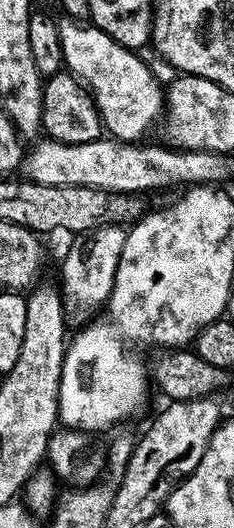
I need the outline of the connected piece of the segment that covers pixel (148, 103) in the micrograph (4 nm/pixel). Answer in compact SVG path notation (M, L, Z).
M62 19L57 25L59 43L63 46L64 67L69 75L76 76L89 90L97 104L97 112L101 115L104 131L114 140L122 142L141 142L146 139L149 127L160 121L165 107L163 84L153 77L153 72L140 60L138 53L131 48L123 47L115 38L108 36L103 30L93 27L92 23L79 20Z

